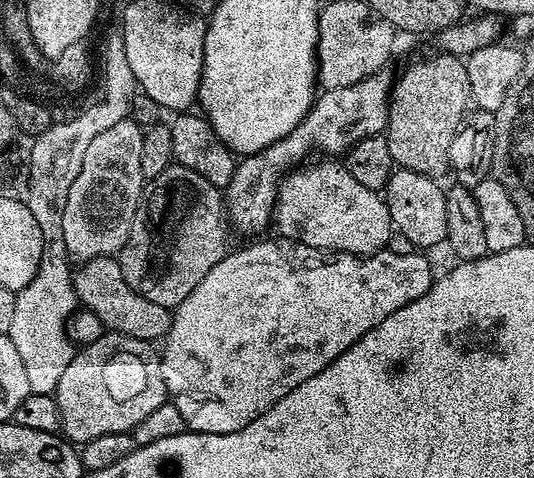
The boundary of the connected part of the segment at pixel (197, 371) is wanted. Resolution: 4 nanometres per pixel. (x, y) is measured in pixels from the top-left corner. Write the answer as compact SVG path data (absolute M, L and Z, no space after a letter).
M276 239L261 240L258 244L249 244L246 248L239 249L238 252L236 250L230 251L211 268L207 278L203 278L203 282L199 282L199 286L195 286L195 290L191 290L191 294L187 294L183 303L172 309L173 325L169 327L169 335L163 341L165 352L163 348L160 353L161 369L168 399L177 407L179 414L183 414L183 422L190 432L231 434L235 430L243 430L243 426L247 426L247 422L259 418L259 414L263 414L268 408L275 406L275 402L279 402L279 398L283 398L283 394L291 394L291 390L295 390L295 386L303 386L303 382L307 382L307 378L315 378L315 374L319 374L328 364L335 362L335 358L339 358L339 354L343 354L343 350L347 350L355 342L359 342L359 338L363 338L363 334L367 334L367 330L379 326L379 322L383 322L383 318L391 318L391 314L395 314L395 310L407 306L415 298L423 298L423 294L427 294L427 290L433 285L435 279L435 271L433 272L428 258L425 257L428 255L417 250L411 254L391 254L388 250L382 250L374 256L362 258L335 252L323 252L320 248L300 244L297 240Z

